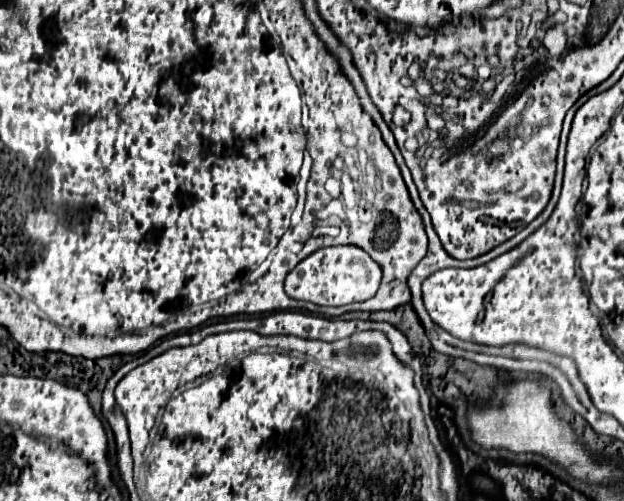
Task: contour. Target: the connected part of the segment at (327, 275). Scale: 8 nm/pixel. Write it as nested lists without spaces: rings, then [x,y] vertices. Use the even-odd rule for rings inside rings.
[[[327,246],[301,260],[285,278],[285,292],[295,300],[341,306],[371,298],[381,284],[381,266],[359,246]]]

